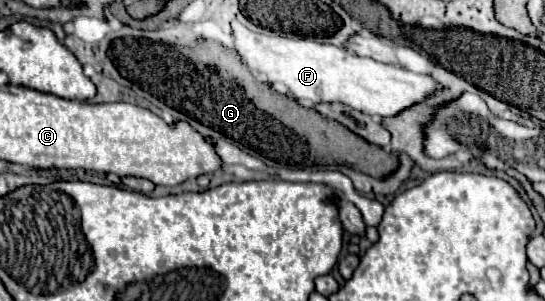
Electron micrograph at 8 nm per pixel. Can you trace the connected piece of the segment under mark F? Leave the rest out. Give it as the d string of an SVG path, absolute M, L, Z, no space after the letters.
M231 24L235 52L241 62L267 84L281 84L301 104L315 102L343 102L359 112L375 116L395 116L399 110L419 102L425 94L437 88L431 76L417 74L399 66L361 58L345 48L317 42L311 36L279 34L271 30L254 31L251 25Z

